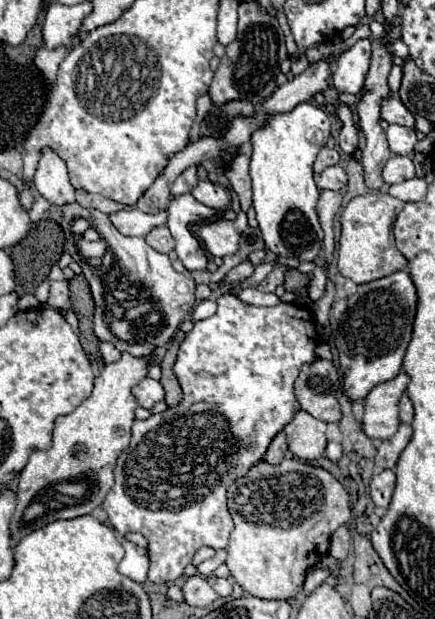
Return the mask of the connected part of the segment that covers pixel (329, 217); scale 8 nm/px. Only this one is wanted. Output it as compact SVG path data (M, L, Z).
M321 191L321 197L317 201L317 215L319 215L321 227L325 229L325 241L323 241L325 267L329 267L333 263L333 249L335 249L335 243L333 243L333 221L335 221L335 215L337 215L339 207L341 207L341 193Z

